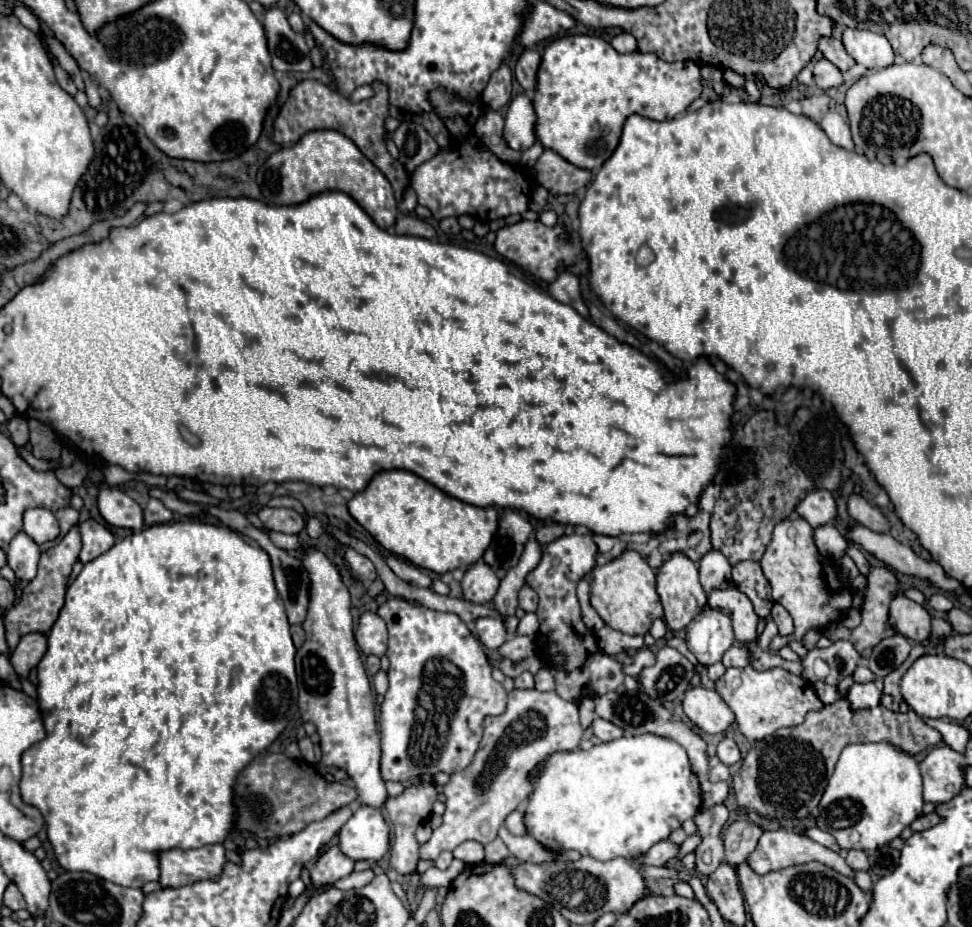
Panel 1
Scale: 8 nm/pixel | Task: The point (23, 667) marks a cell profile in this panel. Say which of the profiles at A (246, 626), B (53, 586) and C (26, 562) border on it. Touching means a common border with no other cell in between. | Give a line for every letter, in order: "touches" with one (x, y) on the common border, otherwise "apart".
A: touches (44, 653)
B: touches (23, 637)
C: apart

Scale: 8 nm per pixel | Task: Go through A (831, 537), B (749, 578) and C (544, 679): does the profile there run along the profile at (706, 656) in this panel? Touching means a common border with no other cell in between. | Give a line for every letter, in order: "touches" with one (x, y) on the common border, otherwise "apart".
A: apart
B: apart
C: apart

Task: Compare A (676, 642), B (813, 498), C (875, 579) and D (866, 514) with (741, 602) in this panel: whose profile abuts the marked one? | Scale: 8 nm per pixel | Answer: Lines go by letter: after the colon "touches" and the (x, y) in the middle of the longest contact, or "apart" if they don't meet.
A: apart
B: apart
C: apart
D: apart

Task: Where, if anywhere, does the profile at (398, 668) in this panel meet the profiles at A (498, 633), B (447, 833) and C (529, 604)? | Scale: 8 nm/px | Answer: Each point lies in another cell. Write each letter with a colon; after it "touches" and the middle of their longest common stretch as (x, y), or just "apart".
A: touches (480, 641)
B: touches (482, 736)
C: apart

